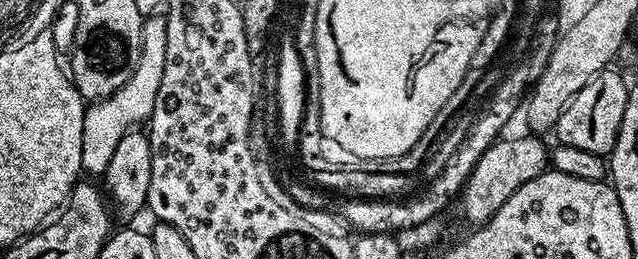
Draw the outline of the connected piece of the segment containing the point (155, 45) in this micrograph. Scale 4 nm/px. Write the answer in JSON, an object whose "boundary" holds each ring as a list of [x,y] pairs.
{"boundary":[[[147,18],[142,24],[142,52],[140,53],[140,65],[136,65],[136,73],[132,73],[132,77],[128,77],[128,81],[116,94],[91,102],[86,107],[84,133],[82,134],[83,172],[91,171],[92,174],[101,176],[106,170],[120,137],[124,137],[124,133],[135,125],[145,124],[149,120],[156,101],[156,93],[160,89],[165,52],[165,18]]]}

